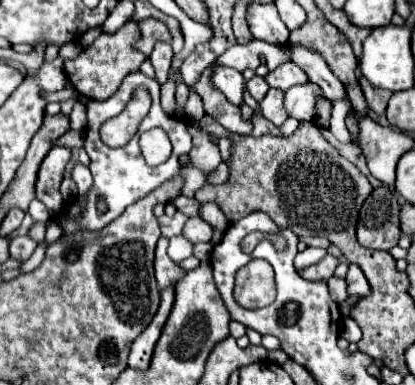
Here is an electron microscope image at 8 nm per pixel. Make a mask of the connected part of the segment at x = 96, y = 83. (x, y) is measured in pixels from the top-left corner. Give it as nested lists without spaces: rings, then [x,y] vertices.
[[[130,20],[130,22],[126,22],[126,26],[122,26],[112,36],[100,34],[100,38],[94,44],[90,44],[86,50],[82,50],[82,54],[76,60],[66,60],[64,70],[66,70],[66,76],[72,82],[72,86],[80,94],[84,94],[92,100],[106,100],[108,96],[112,96],[118,90],[124,76],[138,70],[140,64],[146,60],[146,56],[142,52],[136,52],[132,46],[136,36],[138,36],[138,26],[134,20]]]

